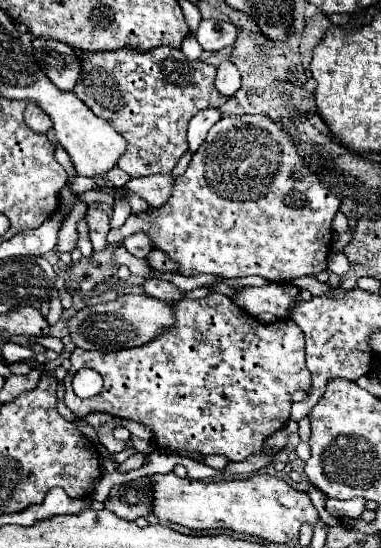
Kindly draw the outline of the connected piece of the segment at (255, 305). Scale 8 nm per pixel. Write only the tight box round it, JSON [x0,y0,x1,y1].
[231,284,299,318]

